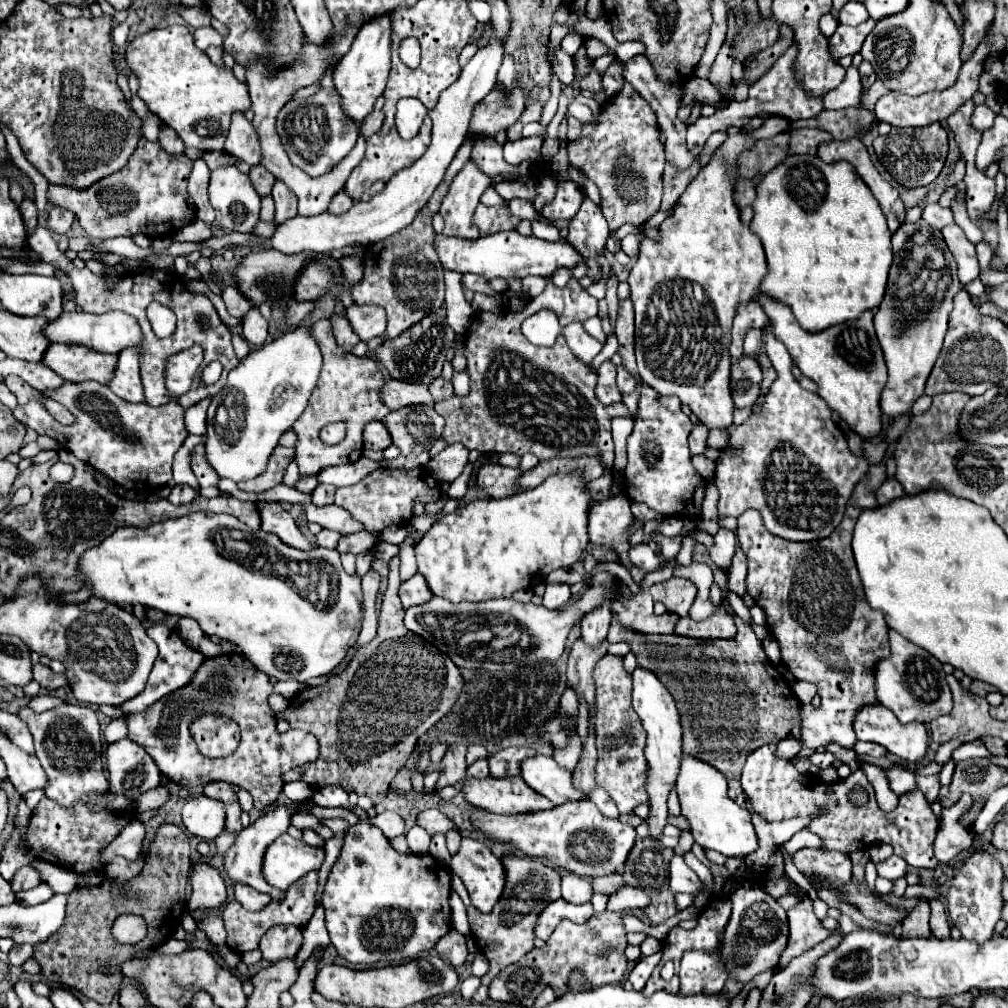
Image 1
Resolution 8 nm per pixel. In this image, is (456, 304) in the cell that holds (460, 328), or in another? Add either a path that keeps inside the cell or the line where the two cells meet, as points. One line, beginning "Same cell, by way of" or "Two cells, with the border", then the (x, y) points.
Same cell, by way of (453, 317)

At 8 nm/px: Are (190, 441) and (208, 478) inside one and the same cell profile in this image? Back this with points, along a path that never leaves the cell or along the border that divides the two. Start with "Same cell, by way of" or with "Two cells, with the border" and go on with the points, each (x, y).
Two cells, with the border (199, 495), (199, 483), (197, 477), (193, 474), (191, 468), (191, 456), (193, 455), (193, 450), (198, 445), (204, 444)

